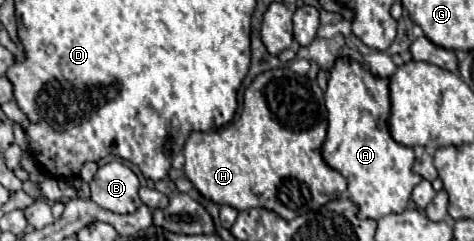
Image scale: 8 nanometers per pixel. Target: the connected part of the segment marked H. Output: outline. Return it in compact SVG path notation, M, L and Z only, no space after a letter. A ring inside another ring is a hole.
M277 68L277 70L267 70L263 72L261 76L257 76L251 86L245 90L245 104L243 104L243 114L239 116L237 122L231 122L229 126L225 126L223 130L215 130L215 132L193 132L183 148L183 154L185 154L185 176L191 180L191 184L201 192L203 198L207 200L213 200L217 204L227 204L235 210L247 210L247 208L267 208L267 210L273 210L277 212L281 218L285 220L293 220L301 210L313 210L313 208L319 208L323 204L327 204L329 200L335 200L339 198L343 192L347 192L347 180L337 172L333 170L325 160L323 160L323 154L321 154L321 148L323 148L323 142L325 142L325 134L327 134L327 108L325 108L325 100L323 100L323 90L317 86L315 80L309 80L307 76L301 76L301 74L295 74L293 70L289 68Z

